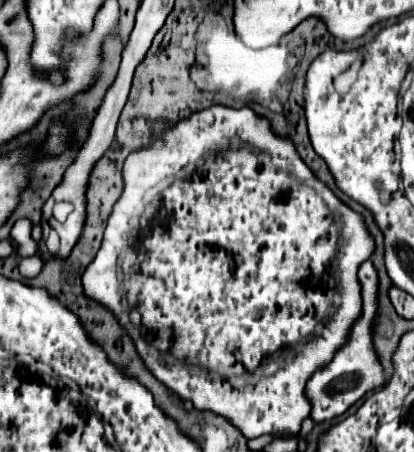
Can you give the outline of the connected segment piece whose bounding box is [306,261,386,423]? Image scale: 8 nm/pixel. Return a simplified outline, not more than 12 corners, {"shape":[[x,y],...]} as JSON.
{"shape":[[362,263],[364,313],[306,385],[316,423],[386,381],[372,329],[378,273]]}

